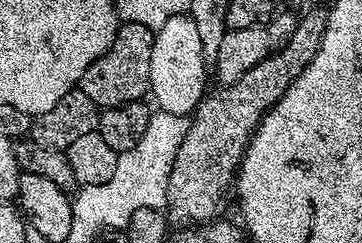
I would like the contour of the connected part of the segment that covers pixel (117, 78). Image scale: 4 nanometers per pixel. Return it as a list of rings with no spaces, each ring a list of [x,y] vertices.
[[[120,23],[109,50],[94,60],[89,70],[85,70],[77,85],[78,91],[89,94],[89,98],[101,110],[143,100],[149,92],[149,60],[152,57],[154,38],[152,29],[140,24]]]

